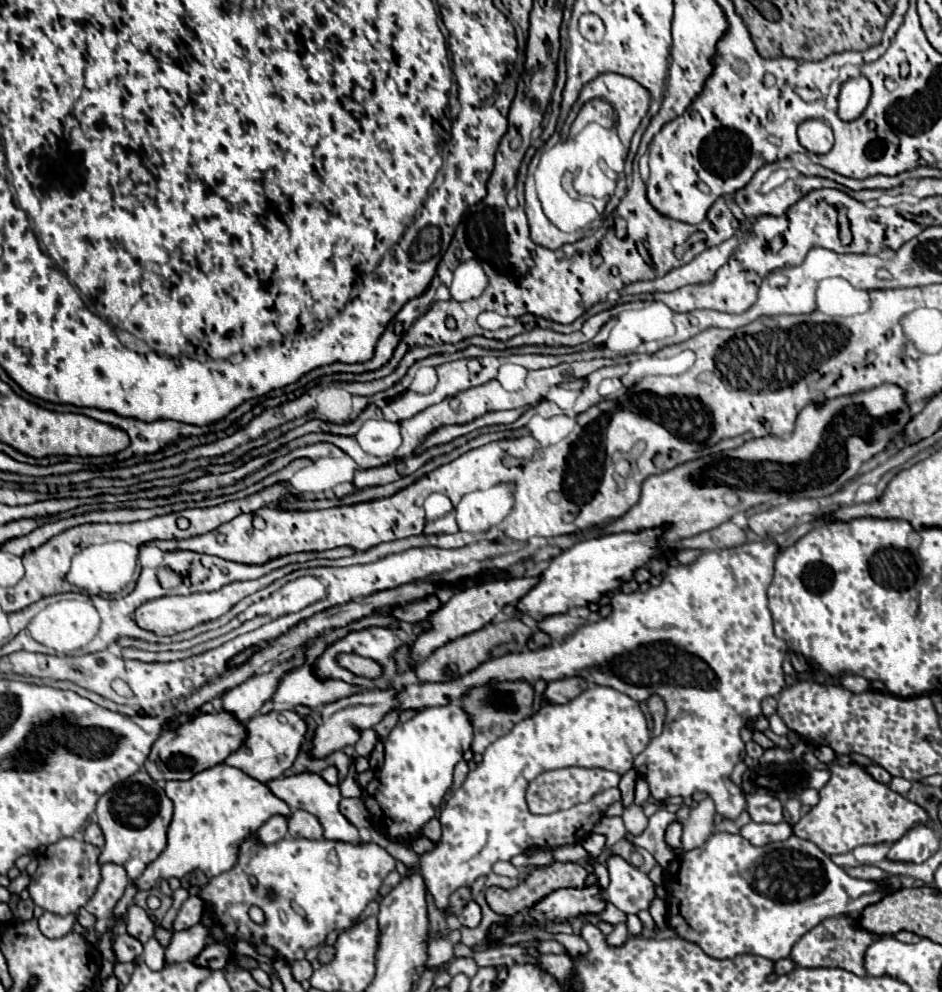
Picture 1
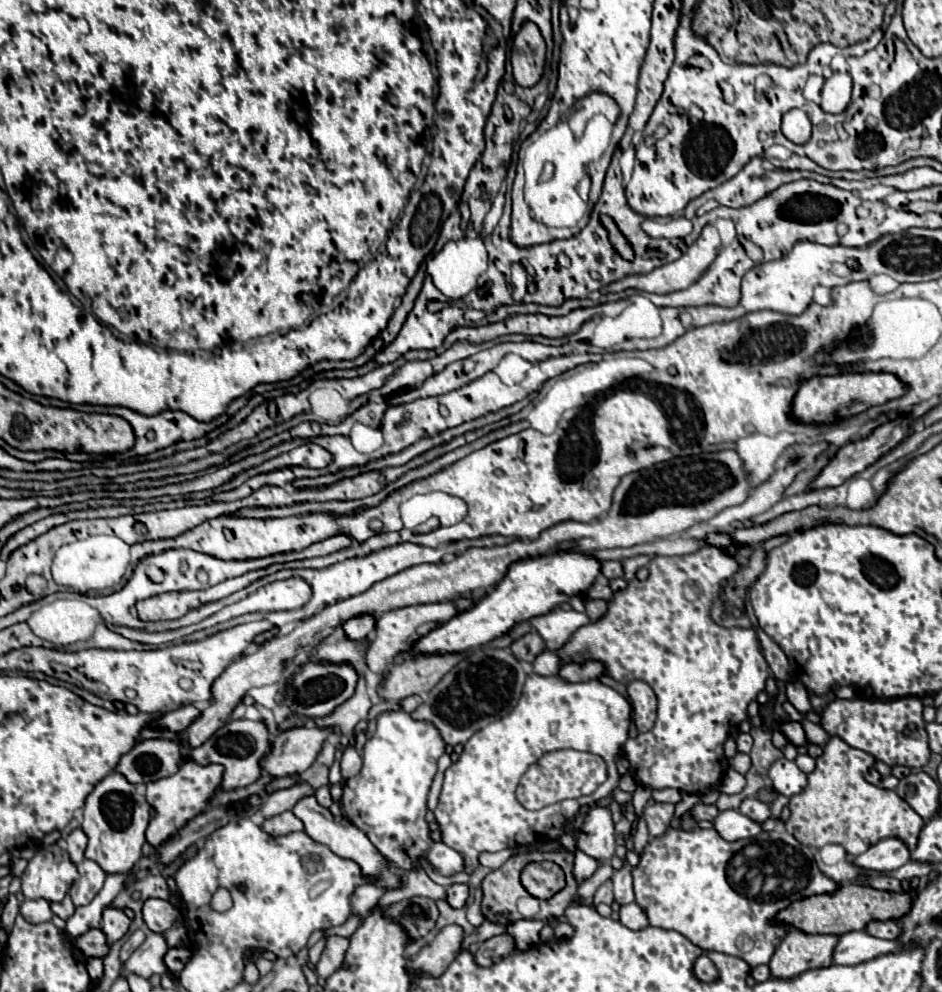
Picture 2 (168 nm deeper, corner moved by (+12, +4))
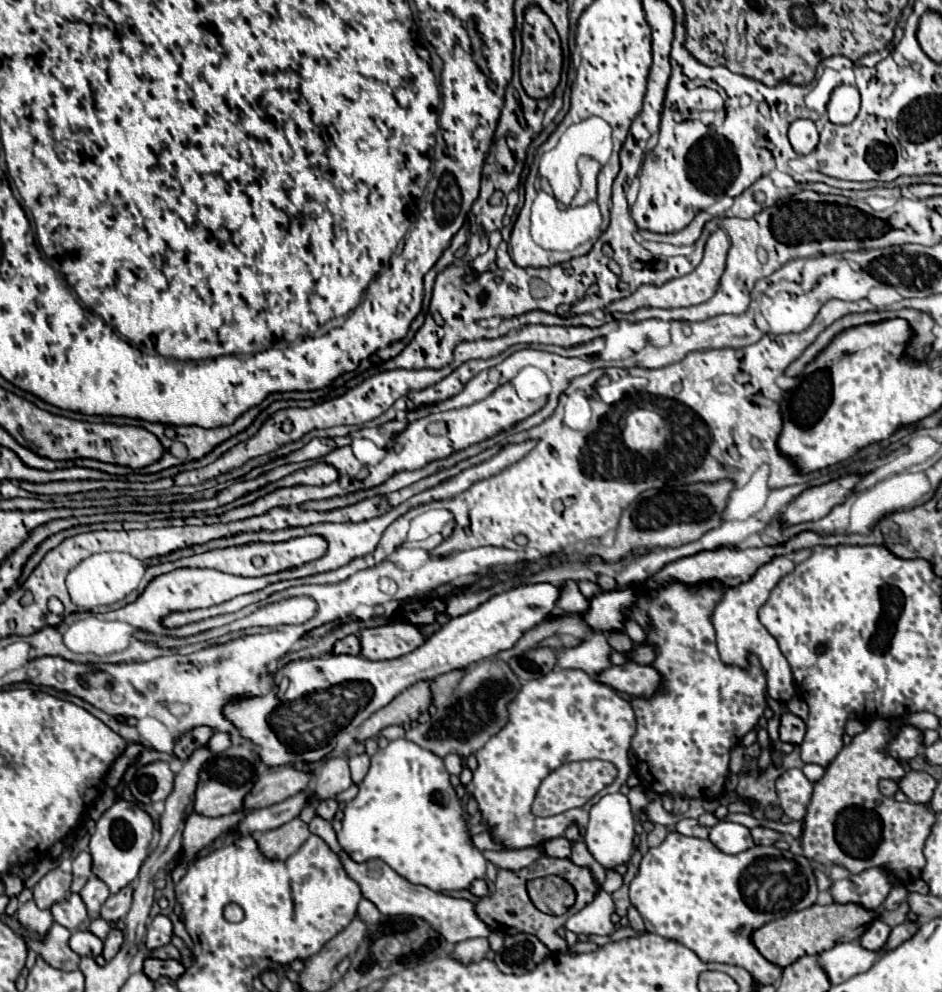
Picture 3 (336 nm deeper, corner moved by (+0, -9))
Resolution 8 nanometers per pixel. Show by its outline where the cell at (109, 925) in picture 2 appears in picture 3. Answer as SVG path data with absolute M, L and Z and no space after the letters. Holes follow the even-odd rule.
M114 927L114 929L108 933L106 941L104 941L104 951L102 951L102 957L104 957L106 961L110 961L110 959L112 959L112 957L120 951L122 943L124 943L124 935L122 935L122 931L120 931L118 927Z

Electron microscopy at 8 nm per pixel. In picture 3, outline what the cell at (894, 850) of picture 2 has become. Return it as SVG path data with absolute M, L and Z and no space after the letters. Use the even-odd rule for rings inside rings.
M866 869L858 875L848 875L842 881L834 881L828 893L834 903L858 903L866 911L878 911L890 889L892 879L884 869Z

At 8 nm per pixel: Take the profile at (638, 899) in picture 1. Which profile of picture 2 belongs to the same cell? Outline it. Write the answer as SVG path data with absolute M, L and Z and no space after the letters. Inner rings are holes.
M592 808L586 814L586 822L576 836L578 850L596 858L600 864L612 860L616 842L614 842L614 822L608 808Z

